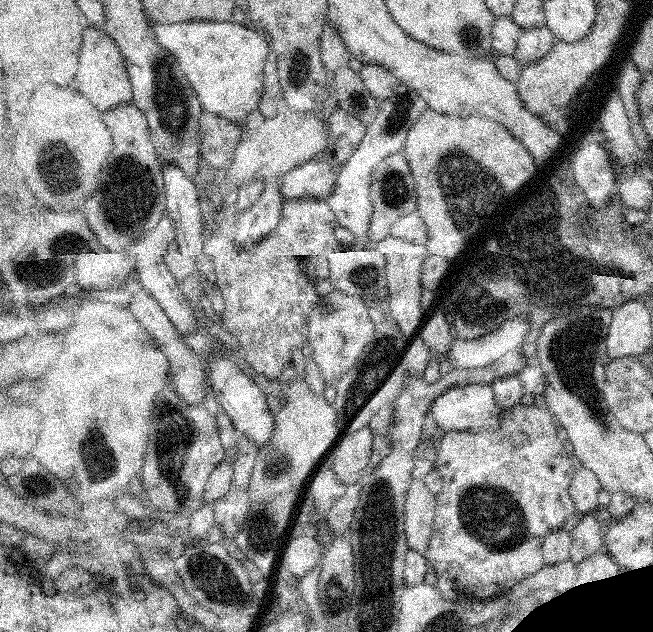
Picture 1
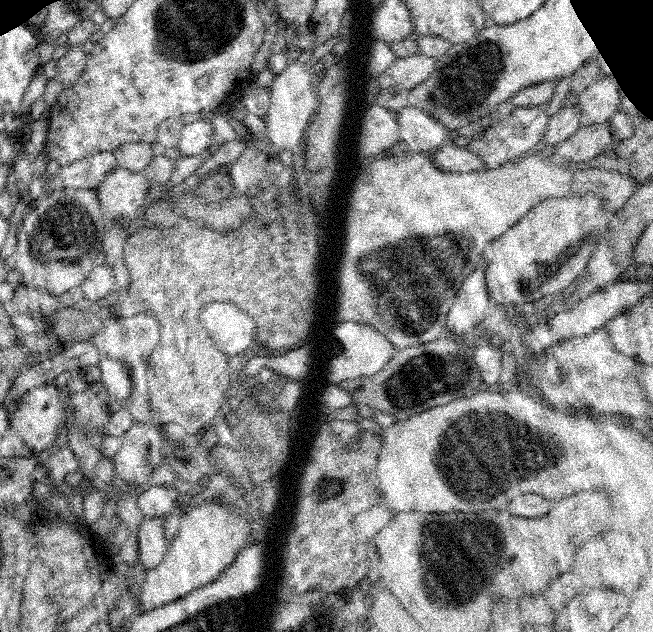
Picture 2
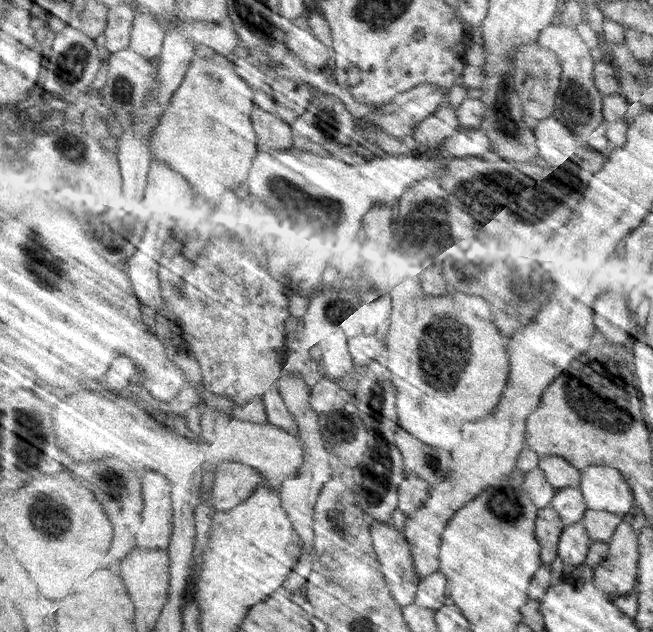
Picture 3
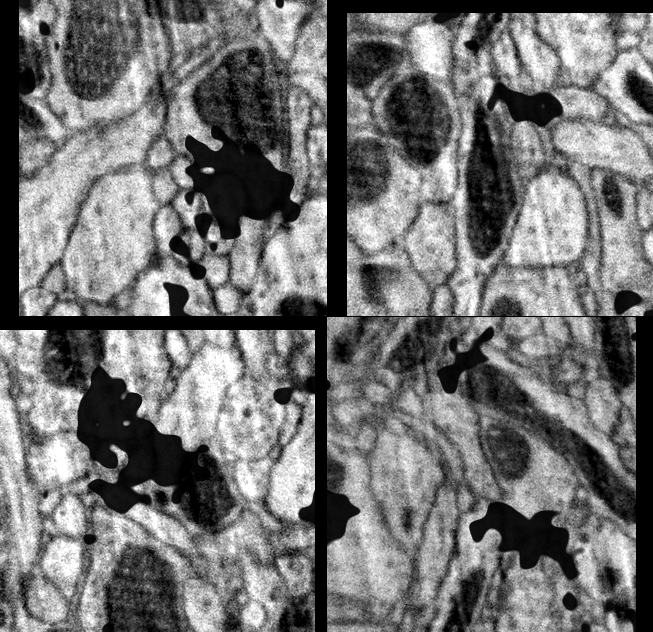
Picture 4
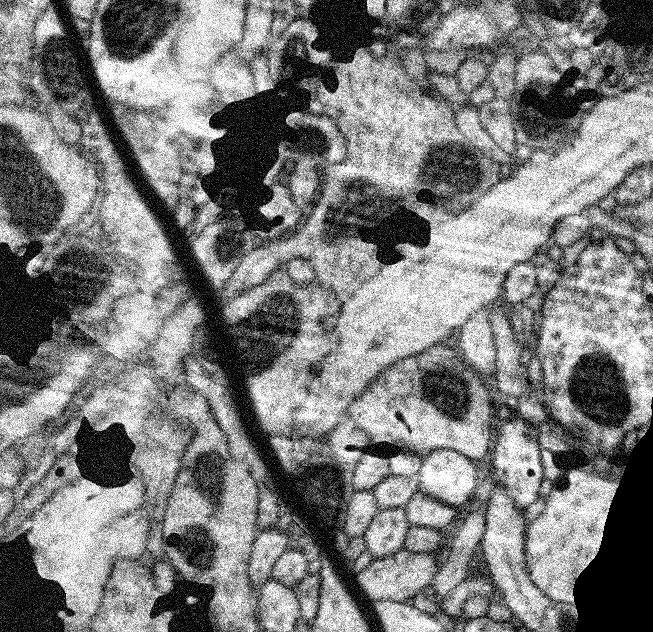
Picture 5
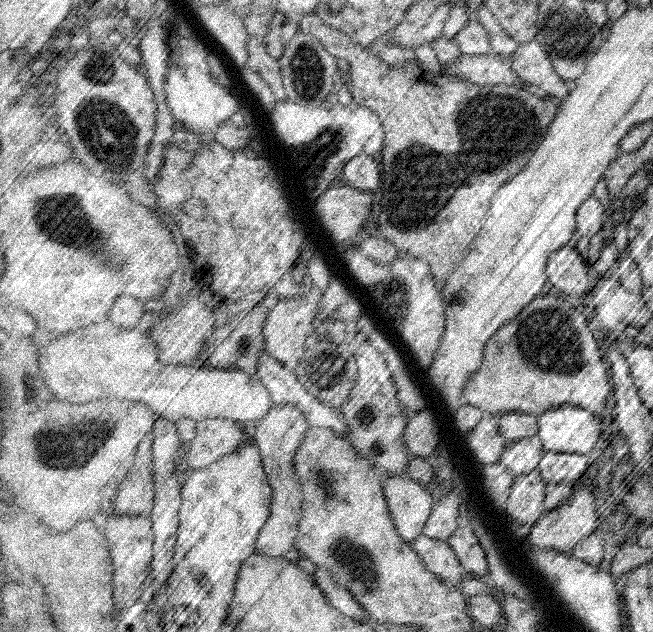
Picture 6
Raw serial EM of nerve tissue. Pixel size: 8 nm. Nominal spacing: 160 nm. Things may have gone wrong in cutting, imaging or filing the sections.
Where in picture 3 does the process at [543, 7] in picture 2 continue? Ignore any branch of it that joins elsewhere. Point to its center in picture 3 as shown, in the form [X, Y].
[490, 554]

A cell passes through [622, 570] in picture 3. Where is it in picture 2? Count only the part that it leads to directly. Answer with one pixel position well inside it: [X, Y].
[441, 10]

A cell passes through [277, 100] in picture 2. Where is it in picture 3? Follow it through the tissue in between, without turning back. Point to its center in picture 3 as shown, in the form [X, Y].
[611, 316]

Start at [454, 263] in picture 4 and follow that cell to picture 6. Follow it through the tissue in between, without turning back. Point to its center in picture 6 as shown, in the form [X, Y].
[131, 539]

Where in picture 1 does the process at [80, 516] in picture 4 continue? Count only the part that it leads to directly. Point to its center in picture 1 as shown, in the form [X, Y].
[437, 334]

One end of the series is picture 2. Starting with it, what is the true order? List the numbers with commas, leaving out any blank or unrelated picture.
2, 5, 6, 3, 1, 4

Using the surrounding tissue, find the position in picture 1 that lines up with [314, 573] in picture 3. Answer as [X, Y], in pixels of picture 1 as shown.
[257, 25]

